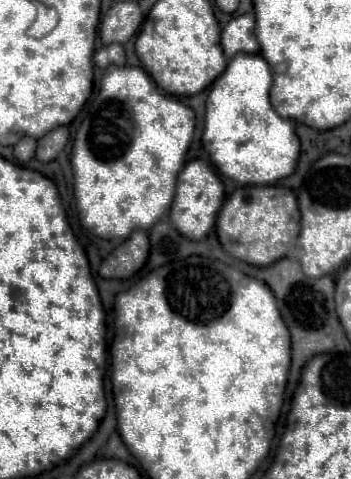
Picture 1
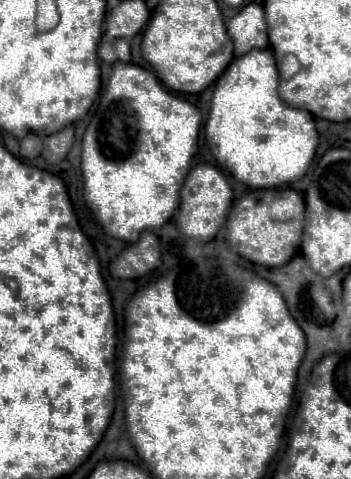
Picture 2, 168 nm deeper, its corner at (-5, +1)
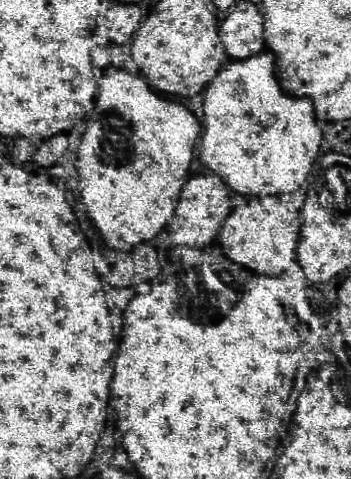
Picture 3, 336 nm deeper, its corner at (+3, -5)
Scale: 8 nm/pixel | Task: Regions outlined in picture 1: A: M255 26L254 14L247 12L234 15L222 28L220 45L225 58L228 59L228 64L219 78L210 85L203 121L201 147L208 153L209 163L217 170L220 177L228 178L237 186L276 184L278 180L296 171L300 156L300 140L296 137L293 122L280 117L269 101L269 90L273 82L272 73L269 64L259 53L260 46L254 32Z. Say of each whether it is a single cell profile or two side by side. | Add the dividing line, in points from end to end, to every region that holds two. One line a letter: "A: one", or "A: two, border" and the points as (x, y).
A: two, border (258, 53), (239, 52), (228, 60)

